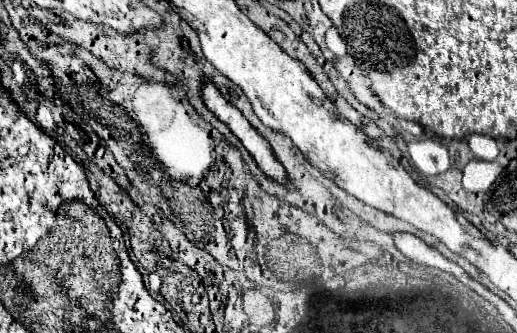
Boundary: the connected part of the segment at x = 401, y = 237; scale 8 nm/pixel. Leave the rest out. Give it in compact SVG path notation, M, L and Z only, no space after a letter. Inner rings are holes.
M394 232L392 238L394 238L394 244L398 246L398 250L400 250L406 258L410 258L412 262L440 268L440 270L452 274L454 278L458 278L462 284L466 284L468 288L472 288L472 290L476 292L476 280L470 278L458 264L454 264L454 262L450 262L448 258L444 258L436 248L428 246L424 240L416 238L414 234L408 234L408 232Z

